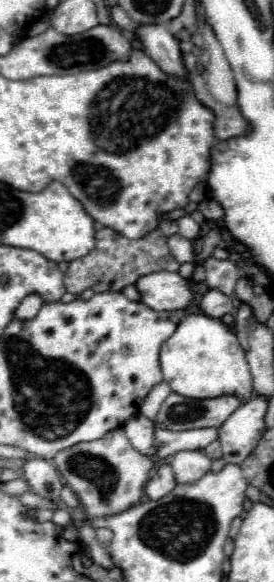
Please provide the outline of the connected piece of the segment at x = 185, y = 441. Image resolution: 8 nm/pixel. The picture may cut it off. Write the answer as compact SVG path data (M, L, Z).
M155 428L157 436L173 436L173 454L181 450L199 450L209 446L217 438L217 428L199 428L199 430L185 430L185 432L173 432Z

